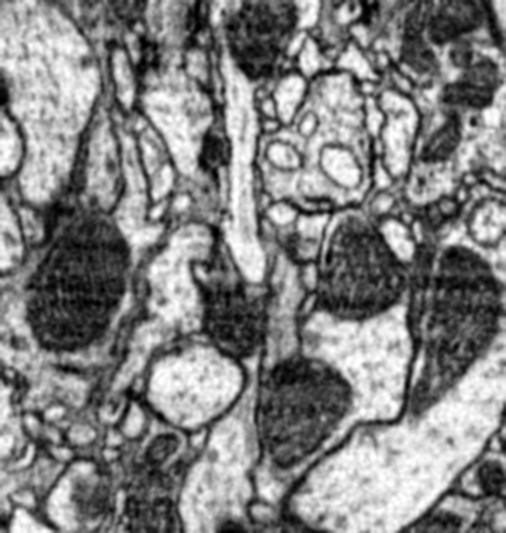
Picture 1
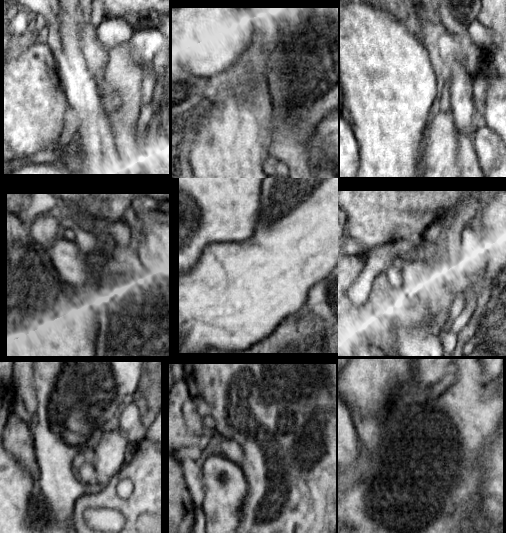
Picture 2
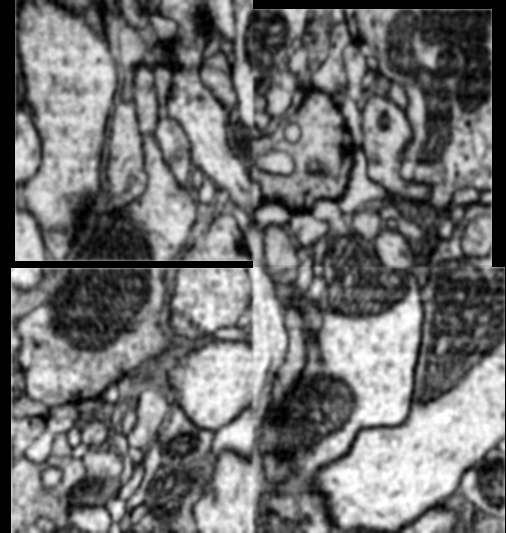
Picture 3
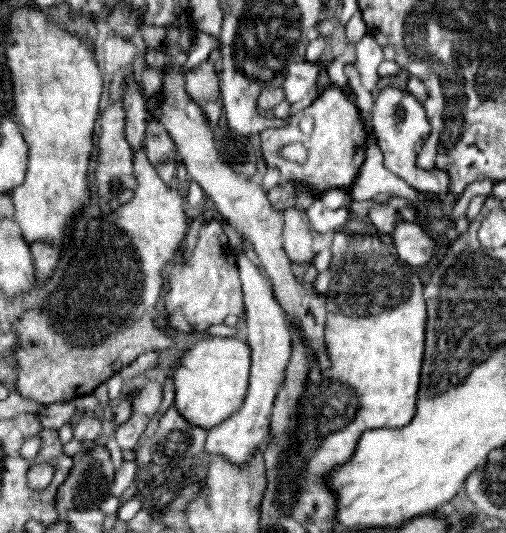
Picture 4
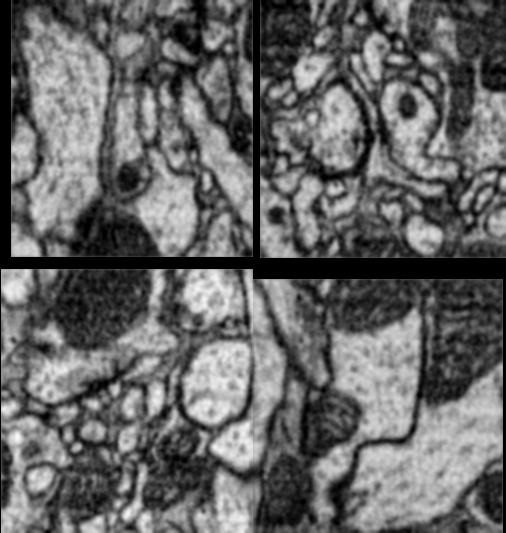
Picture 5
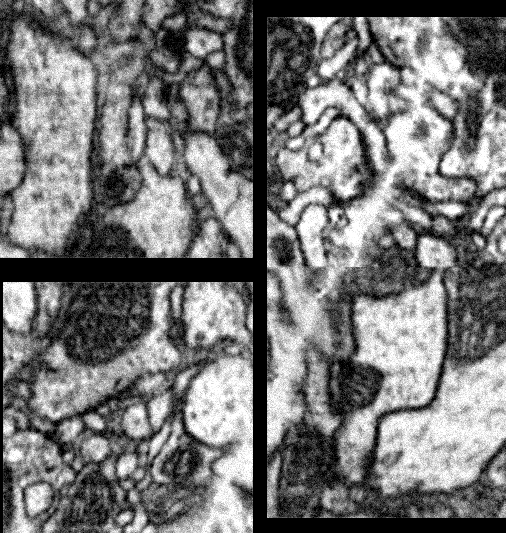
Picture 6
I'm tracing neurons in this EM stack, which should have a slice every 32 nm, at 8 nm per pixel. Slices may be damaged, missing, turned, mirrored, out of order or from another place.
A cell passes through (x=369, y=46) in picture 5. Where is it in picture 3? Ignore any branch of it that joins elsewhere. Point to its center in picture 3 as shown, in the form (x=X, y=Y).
(x=355, y=64)

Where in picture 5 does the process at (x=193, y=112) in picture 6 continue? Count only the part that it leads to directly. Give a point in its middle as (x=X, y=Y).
(x=214, y=79)

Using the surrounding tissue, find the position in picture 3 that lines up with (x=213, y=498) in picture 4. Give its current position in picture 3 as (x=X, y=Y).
(x=223, y=499)

